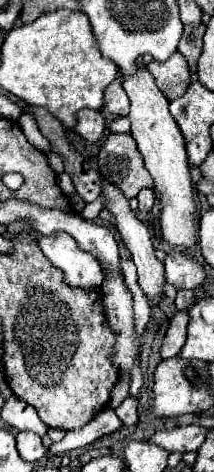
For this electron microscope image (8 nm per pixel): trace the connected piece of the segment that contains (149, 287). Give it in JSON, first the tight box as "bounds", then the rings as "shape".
{"bounds":[102,182,164,306],"shape":[[[102,182],[102,196],[106,198],[106,208],[116,216],[116,222],[118,222],[118,232],[122,236],[122,240],[126,242],[130,254],[132,254],[132,260],[138,268],[138,284],[144,292],[144,296],[154,304],[158,306],[164,298],[164,266],[162,262],[154,256],[154,248],[152,248],[152,242],[150,242],[150,234],[148,234],[148,228],[144,226],[144,222],[140,222],[136,218],[136,214],[130,210],[128,206],[128,200],[124,198],[124,194],[120,194],[120,190],[116,190],[116,186],[108,184],[108,182]]]}

